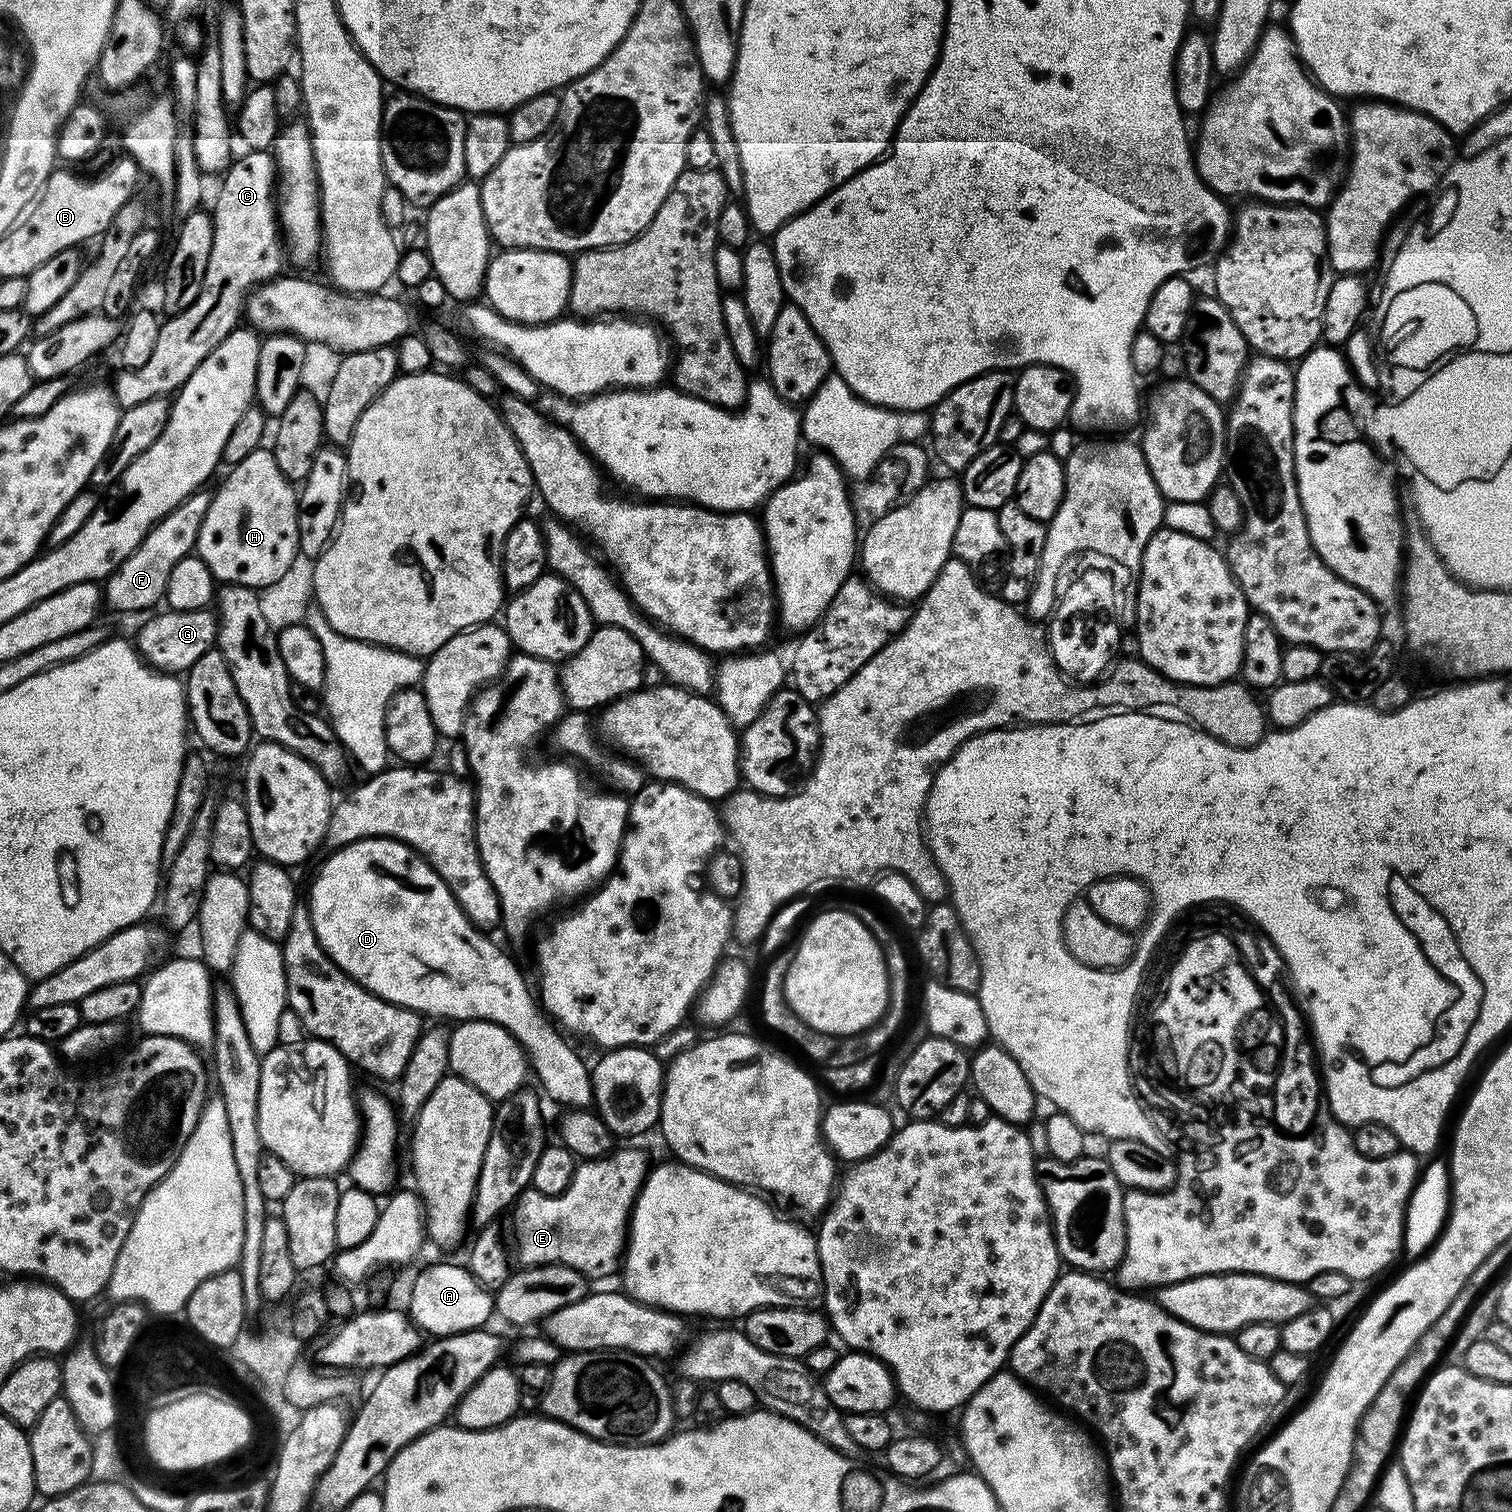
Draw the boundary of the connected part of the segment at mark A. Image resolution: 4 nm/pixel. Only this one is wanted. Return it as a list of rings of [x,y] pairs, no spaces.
[[[432,1262],[419,1272],[408,1315],[423,1333],[433,1337],[451,1336],[485,1327],[495,1313],[495,1297],[465,1266]]]

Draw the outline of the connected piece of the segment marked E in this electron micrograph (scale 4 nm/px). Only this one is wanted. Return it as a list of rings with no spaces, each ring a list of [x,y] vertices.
[[[620,1146],[600,1159],[585,1159],[577,1163],[574,1178],[562,1194],[543,1196],[535,1190],[523,1192],[511,1213],[512,1228],[516,1231],[514,1256],[524,1256],[524,1263],[537,1260],[539,1264],[565,1264],[578,1270],[585,1278],[612,1276],[615,1272],[617,1275],[626,1247],[632,1208],[649,1171],[650,1163],[638,1149]]]

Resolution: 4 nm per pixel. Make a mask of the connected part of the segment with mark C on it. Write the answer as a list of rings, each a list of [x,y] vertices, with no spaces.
[[[248,150],[245,151],[244,154],[245,156],[237,155],[235,159],[231,161],[230,165],[228,165],[227,171],[224,172],[222,176],[224,181],[220,184],[220,193],[216,196],[216,205],[214,205],[213,208],[210,208],[212,225],[214,226],[214,243],[210,245],[210,259],[206,261],[206,278],[204,279],[202,290],[198,294],[198,298],[194,298],[194,302],[190,302],[190,306],[186,306],[186,310],[169,315],[167,317],[168,320],[165,319],[163,323],[161,323],[160,329],[158,330],[158,343],[155,344],[154,351],[150,353],[150,362],[146,362],[146,366],[124,368],[117,374],[116,381],[111,381],[110,387],[112,391],[115,392],[116,402],[120,405],[121,409],[126,409],[130,406],[138,406],[138,402],[150,402],[151,400],[168,398],[173,394],[178,393],[183,384],[187,382],[187,379],[194,373],[194,370],[198,368],[199,363],[202,362],[202,360],[206,358],[206,356],[210,354],[220,342],[222,342],[222,338],[226,338],[230,335],[241,323],[242,313],[245,311],[249,292],[261,284],[268,283],[269,280],[281,275],[281,273],[285,271],[284,260],[286,264],[286,248],[282,243],[281,229],[278,227],[278,200],[274,195],[274,189],[278,184],[276,161],[271,151],[254,152]]]

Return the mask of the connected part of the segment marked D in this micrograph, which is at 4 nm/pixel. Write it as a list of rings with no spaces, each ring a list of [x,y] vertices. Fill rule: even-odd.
[[[377,838],[374,840],[359,840],[353,844],[348,844],[344,848],[335,849],[331,853],[332,857],[325,862],[320,868],[320,873],[312,880],[312,885],[308,888],[308,901],[306,907],[312,925],[314,926],[314,934],[318,938],[318,942],[324,948],[332,961],[336,963],[347,976],[353,978],[361,984],[367,992],[372,992],[375,996],[381,996],[382,999],[397,1004],[403,1008],[408,1008],[411,1012],[420,1013],[421,1017],[437,1016],[440,1020],[452,1020],[451,1022],[463,1022],[466,1020],[489,1020],[491,1024],[502,1026],[519,1042],[520,1047],[524,1050],[524,1055],[530,1065],[531,1071],[536,1072],[536,1076],[540,1079],[540,1084],[544,1087],[543,1095],[553,1100],[556,1104],[565,1104],[565,1109],[587,1109],[593,1103],[592,1098],[592,1073],[589,1065],[584,1065],[584,1060],[563,1040],[561,1029],[547,1015],[546,1017],[540,1013],[540,1008],[536,1005],[536,1000],[532,997],[532,992],[528,989],[528,984],[524,981],[524,976],[520,973],[520,968],[491,940],[491,935],[485,934],[481,929],[477,928],[468,915],[460,908],[460,903],[456,900],[454,892],[448,889],[448,884],[441,876],[428,865],[427,860],[420,855],[419,852],[409,848],[403,844],[401,840],[386,840]]]

